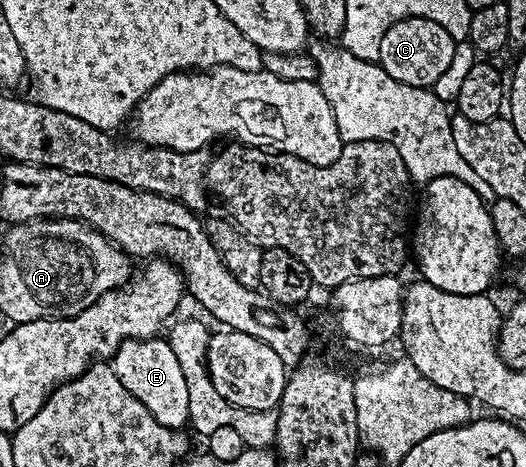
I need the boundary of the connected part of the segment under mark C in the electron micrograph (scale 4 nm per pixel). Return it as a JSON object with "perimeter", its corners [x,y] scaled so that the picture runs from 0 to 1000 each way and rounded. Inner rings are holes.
{"perimeter":[[[800,36],[764,41],[724,79],[717,133],[732,148],[732,156],[740,156],[740,165],[747,165],[747,173],[819,191],[857,143],[857,101],[861,86],[838,54],[831,54],[831,45]]]}

